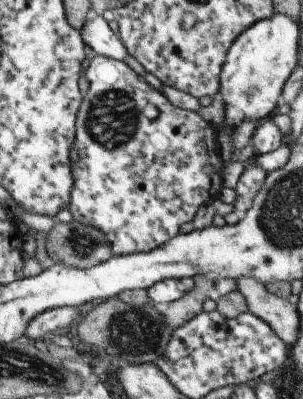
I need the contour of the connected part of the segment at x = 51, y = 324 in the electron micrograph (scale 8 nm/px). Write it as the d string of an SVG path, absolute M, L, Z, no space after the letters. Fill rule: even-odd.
M72 306L48 309L30 321L28 329L26 329L26 337L32 342L49 337L49 334L54 333L56 329L70 327L78 316L83 316L81 313L82 309Z

